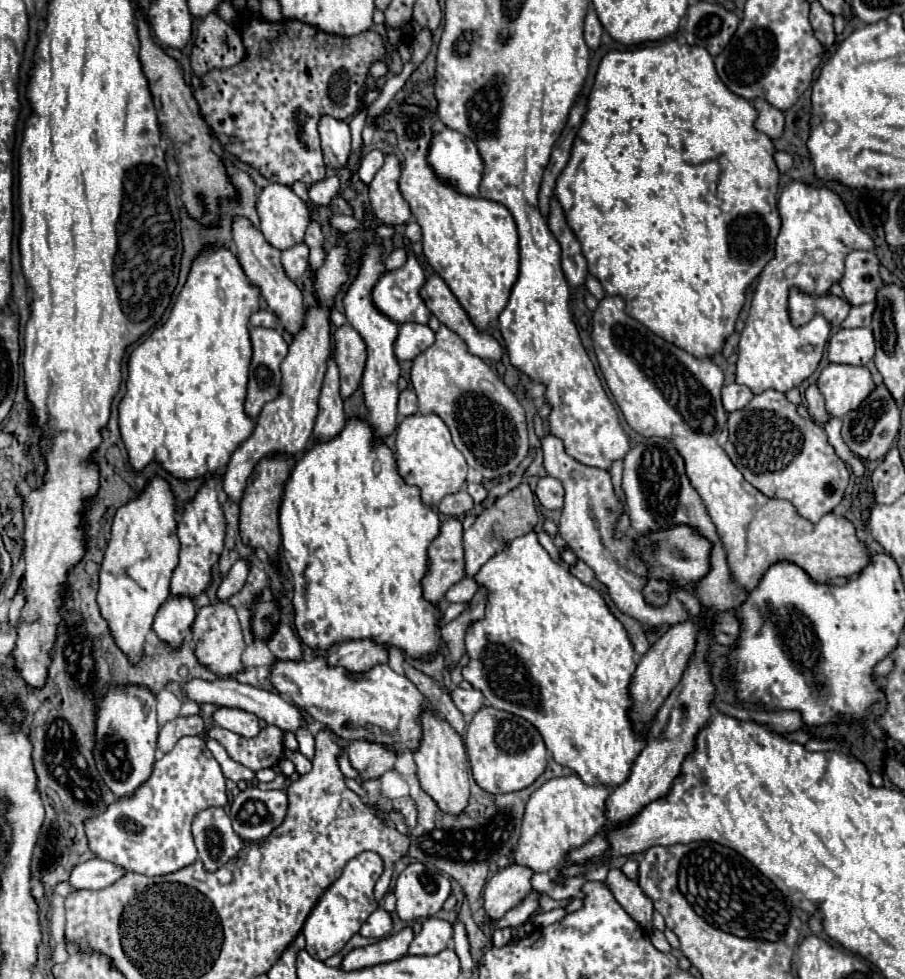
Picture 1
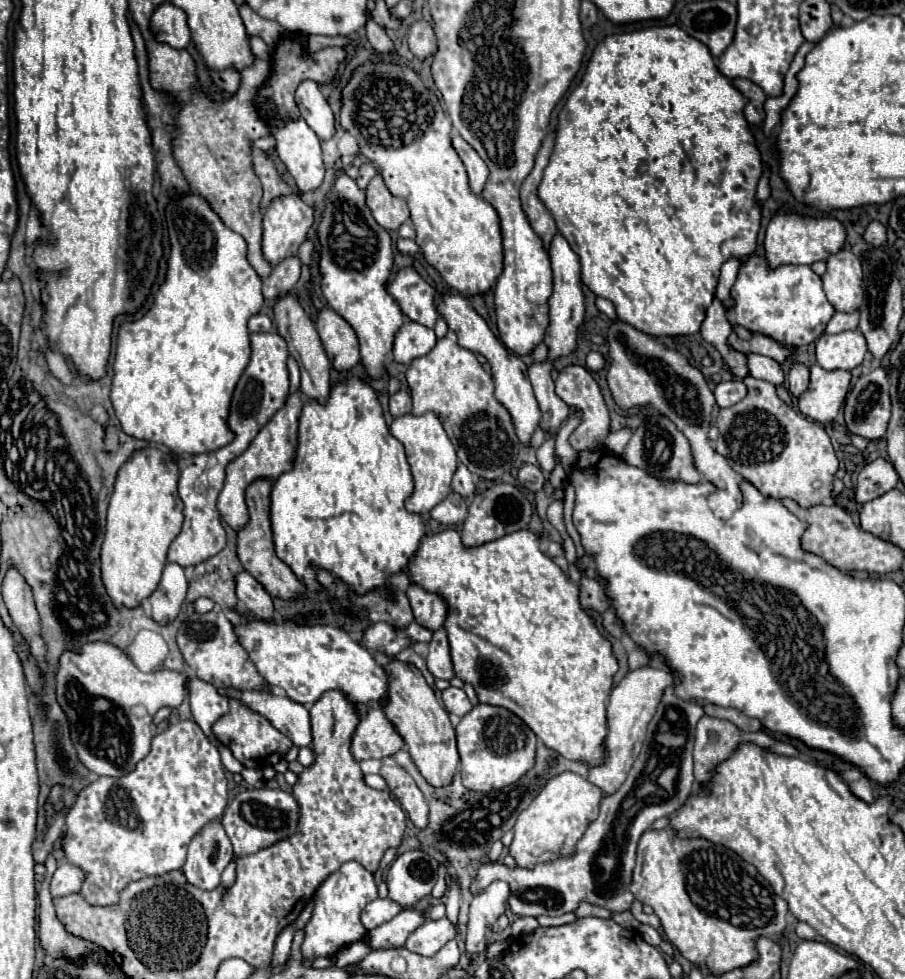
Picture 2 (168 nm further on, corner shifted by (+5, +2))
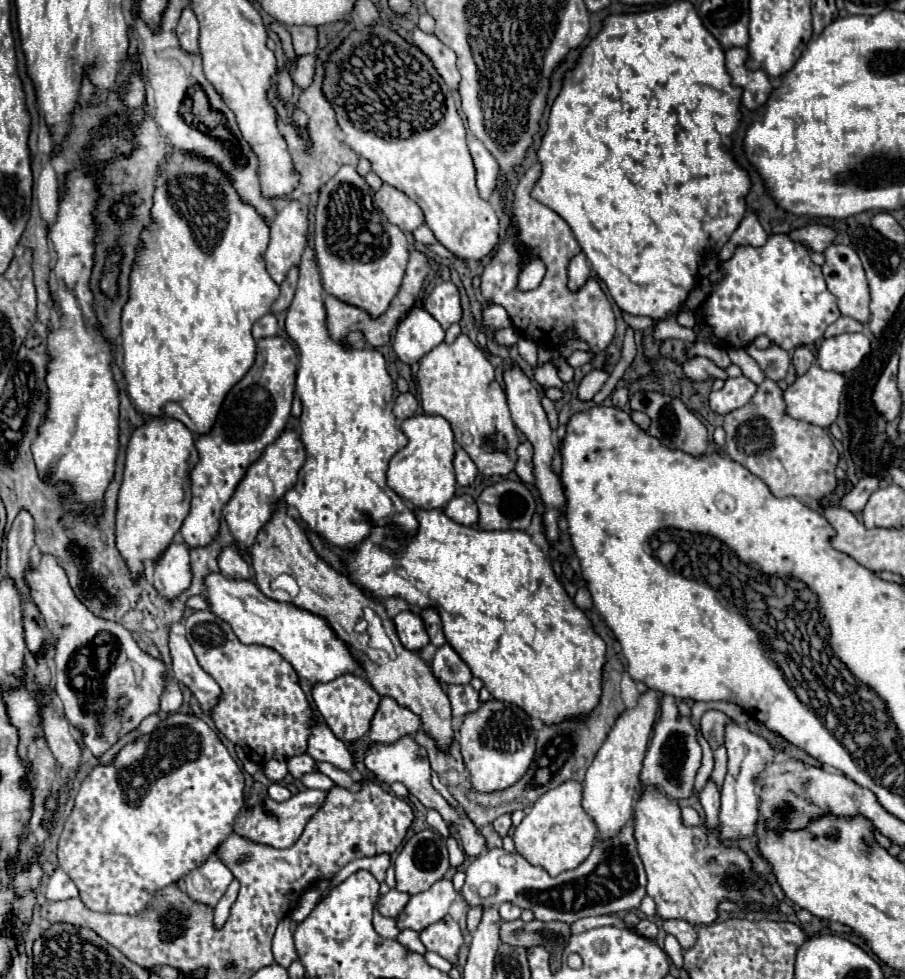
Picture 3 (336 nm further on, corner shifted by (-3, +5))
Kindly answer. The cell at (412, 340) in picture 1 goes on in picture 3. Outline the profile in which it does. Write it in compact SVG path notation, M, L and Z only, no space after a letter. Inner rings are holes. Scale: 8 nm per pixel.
M412 308L412 312L398 324L392 348L402 362L414 364L440 342L444 342L440 322L424 308Z

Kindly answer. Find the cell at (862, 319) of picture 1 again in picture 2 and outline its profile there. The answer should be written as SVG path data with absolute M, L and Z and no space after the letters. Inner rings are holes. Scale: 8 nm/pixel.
M852 311L852 313L836 313L828 327L826 333L840 333L840 331L848 331L848 329L858 329L858 321L860 321L860 313Z

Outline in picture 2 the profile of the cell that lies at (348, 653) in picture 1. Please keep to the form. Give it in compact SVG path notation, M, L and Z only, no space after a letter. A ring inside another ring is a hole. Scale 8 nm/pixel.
M416 621L410 623L410 627L404 631L394 629L386 623L374 623L362 633L360 643L372 653L380 653L384 657L396 657L402 649L410 647L412 641L430 641L430 639L432 631Z

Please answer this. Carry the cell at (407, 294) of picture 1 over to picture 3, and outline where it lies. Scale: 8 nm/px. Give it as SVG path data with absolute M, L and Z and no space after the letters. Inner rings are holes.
M452 282L438 284L430 296L424 300L424 308L440 322L444 330L450 328L450 324L460 322L462 318L462 306L460 306L460 292Z

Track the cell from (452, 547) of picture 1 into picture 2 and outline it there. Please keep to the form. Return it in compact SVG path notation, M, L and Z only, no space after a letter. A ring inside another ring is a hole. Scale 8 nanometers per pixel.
M410 583L406 595L410 599L414 617L420 625L424 625L432 631L436 631L444 625L446 615L448 615L448 601L446 601L444 595L430 593L416 583Z

